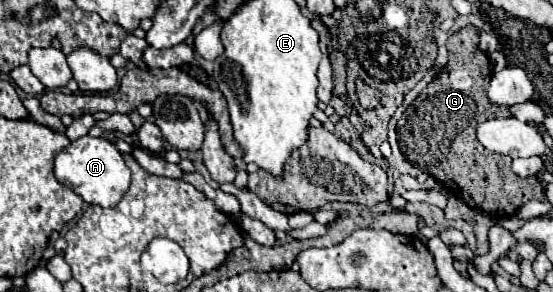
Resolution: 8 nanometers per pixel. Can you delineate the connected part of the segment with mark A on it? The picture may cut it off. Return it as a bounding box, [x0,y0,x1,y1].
[53,136,131,208]

